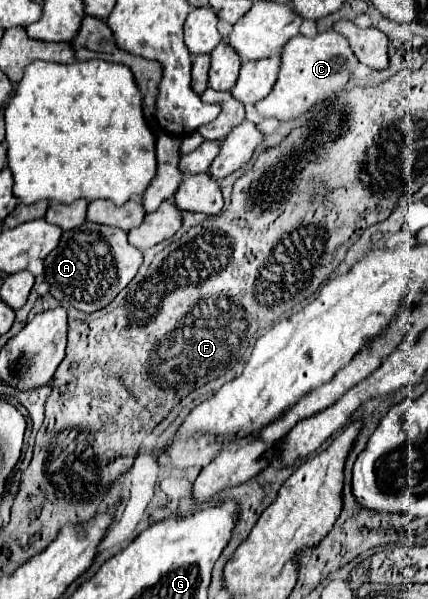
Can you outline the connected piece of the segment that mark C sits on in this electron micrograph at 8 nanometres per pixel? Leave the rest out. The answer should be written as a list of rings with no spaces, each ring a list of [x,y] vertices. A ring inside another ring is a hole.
[[[333,29],[317,33],[315,37],[297,35],[283,47],[277,83],[263,101],[255,103],[255,109],[263,117],[275,117],[279,121],[297,119],[313,109],[317,103],[331,99],[335,93],[339,93],[349,81],[357,63],[359,61],[355,59],[355,53],[351,53],[347,39],[343,39],[343,35]]]

